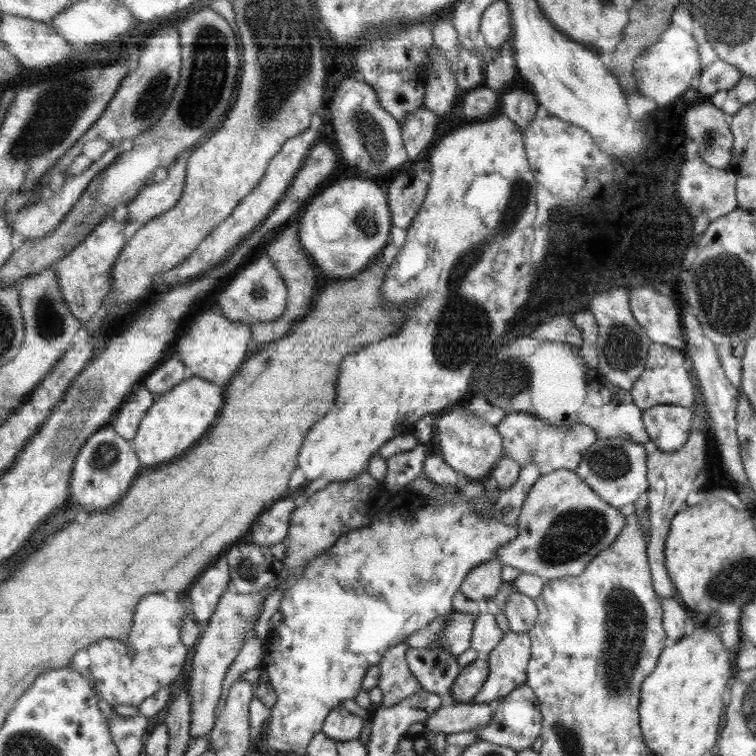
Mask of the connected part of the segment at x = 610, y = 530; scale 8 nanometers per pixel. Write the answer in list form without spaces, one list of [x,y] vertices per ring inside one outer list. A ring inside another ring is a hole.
[[[558,469],[542,475],[532,485],[521,507],[518,517],[518,536],[498,548],[495,553],[502,564],[512,566],[522,573],[538,575],[545,580],[561,579],[565,576],[580,576],[588,563],[606,550],[626,526],[626,517],[598,496],[594,489],[580,479],[576,471]]]

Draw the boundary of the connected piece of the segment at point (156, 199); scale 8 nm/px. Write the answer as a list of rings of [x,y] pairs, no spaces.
[[[195,146],[181,152],[169,169],[168,178],[160,183],[145,185],[142,194],[138,193],[127,204],[129,221],[134,220],[142,225],[150,219],[168,212],[182,197],[187,176],[188,158]]]

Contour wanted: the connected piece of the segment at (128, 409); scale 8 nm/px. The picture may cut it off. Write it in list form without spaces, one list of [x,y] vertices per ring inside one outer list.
[[[144,382],[138,384],[136,388],[128,396],[128,402],[122,403],[112,420],[114,422],[112,426],[118,435],[130,440],[135,437],[142,417],[156,399],[154,393],[144,385]]]

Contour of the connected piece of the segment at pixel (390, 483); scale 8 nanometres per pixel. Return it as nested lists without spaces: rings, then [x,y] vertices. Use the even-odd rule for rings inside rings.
[[[419,442],[412,450],[402,451],[386,460],[384,482],[386,490],[393,497],[406,490],[408,483],[422,475],[424,459],[430,448],[430,444]]]

